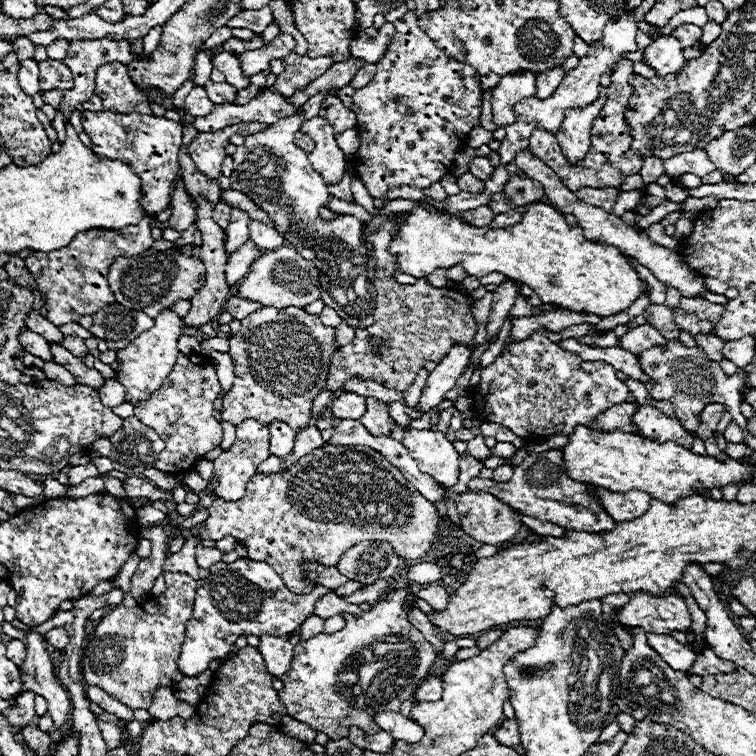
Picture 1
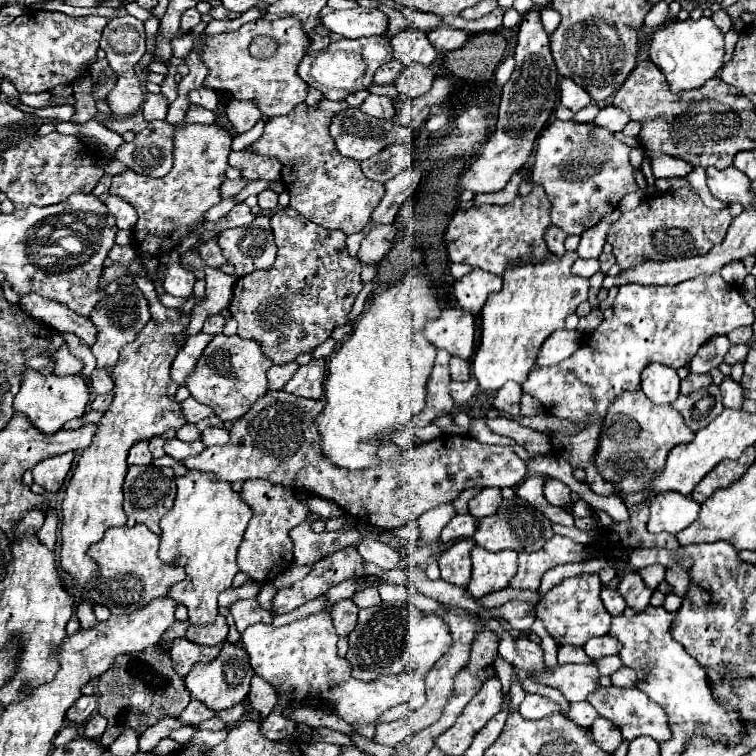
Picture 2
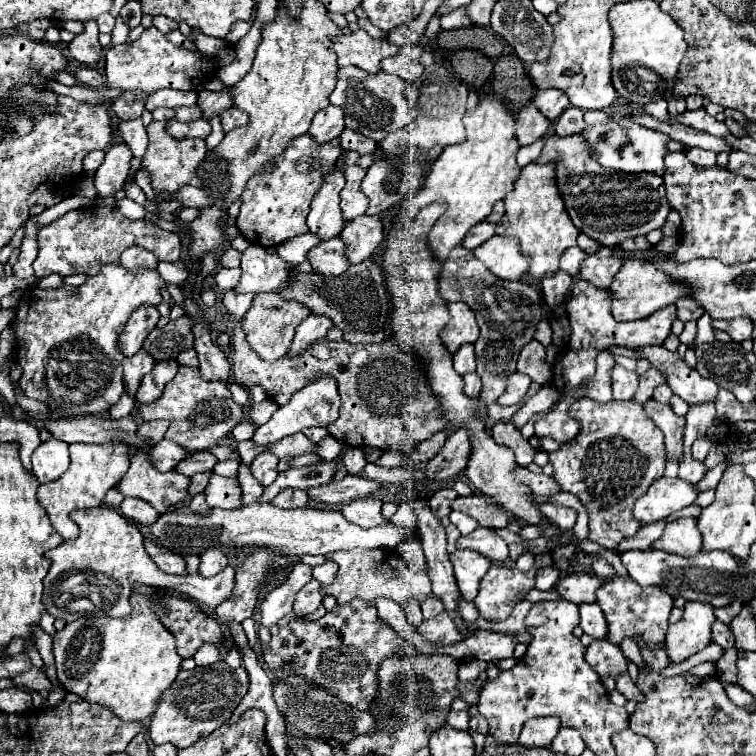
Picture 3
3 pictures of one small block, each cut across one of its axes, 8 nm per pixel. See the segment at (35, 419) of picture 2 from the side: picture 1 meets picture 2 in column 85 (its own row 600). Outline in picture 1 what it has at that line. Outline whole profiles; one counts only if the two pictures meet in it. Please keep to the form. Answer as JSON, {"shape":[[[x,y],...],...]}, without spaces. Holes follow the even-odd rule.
{"shape":[[[404,586],[404,588],[390,588],[386,592],[386,596],[382,600],[378,600],[378,604],[374,604],[372,610],[368,612],[362,612],[362,616],[352,616],[352,614],[346,614],[346,626],[334,634],[318,634],[302,644],[298,644],[294,648],[294,658],[292,658],[292,664],[290,664],[290,670],[282,676],[282,682],[284,682],[284,690],[278,692],[278,698],[282,700],[282,704],[286,706],[286,712],[290,718],[296,718],[298,722],[304,722],[308,726],[312,726],[316,732],[324,732],[330,740],[336,740],[336,738],[348,738],[350,734],[350,728],[352,726],[360,726],[364,730],[364,734],[378,734],[380,732],[380,726],[374,724],[374,716],[378,712],[384,712],[384,710],[392,710],[392,712],[400,712],[400,704],[404,700],[410,700],[414,696],[414,690],[420,686],[420,682],[424,682],[430,666],[434,664],[436,660],[436,650],[434,646],[420,634],[420,630],[416,630],[410,620],[408,620],[408,612],[410,612],[410,606],[412,606],[412,600],[414,600],[414,590]]]}

